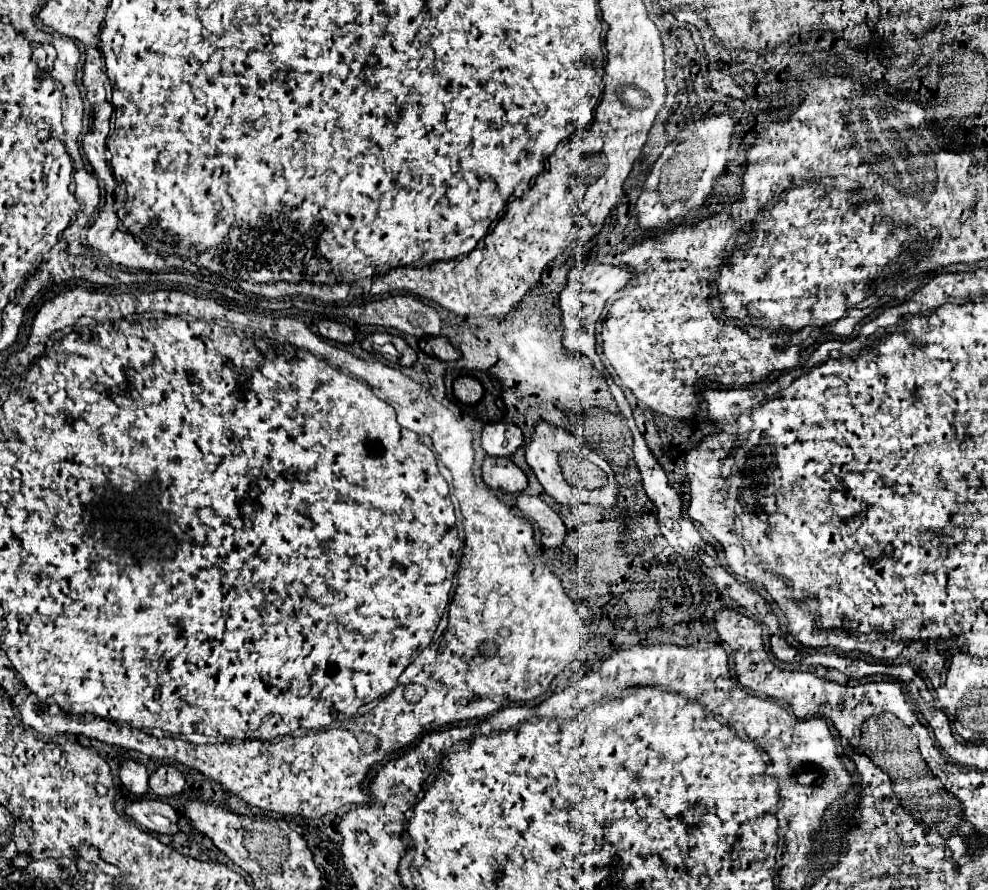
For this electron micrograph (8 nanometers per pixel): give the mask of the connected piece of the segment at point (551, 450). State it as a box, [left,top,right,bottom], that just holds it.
[526,421,620,507]

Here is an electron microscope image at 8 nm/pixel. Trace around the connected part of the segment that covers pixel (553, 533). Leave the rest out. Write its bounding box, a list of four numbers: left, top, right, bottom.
[516,493,566,547]

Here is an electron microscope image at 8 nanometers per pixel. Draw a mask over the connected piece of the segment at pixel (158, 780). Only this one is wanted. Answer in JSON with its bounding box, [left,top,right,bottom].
[150,765,186,797]

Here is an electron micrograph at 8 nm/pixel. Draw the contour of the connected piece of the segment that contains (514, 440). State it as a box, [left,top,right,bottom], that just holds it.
[482,423,524,457]

